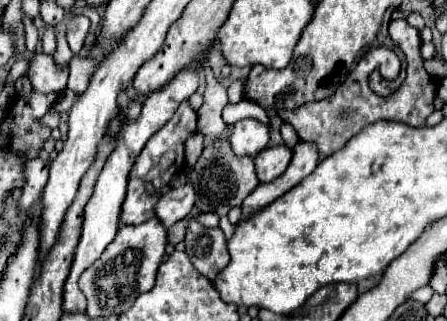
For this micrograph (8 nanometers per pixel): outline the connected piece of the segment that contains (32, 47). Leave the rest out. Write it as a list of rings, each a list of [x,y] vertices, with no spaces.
[[[26,20],[26,48],[30,54],[38,50],[38,32],[30,20]]]

